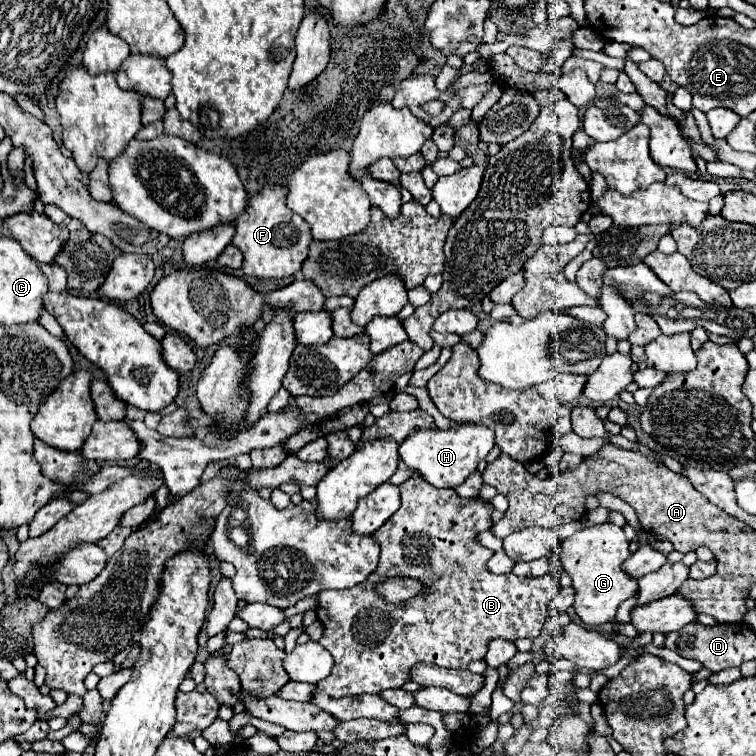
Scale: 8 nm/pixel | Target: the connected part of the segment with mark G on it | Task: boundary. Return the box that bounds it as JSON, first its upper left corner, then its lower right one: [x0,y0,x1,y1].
[562,524,638,626]

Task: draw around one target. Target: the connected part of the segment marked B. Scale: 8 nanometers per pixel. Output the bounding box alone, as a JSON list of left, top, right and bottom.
[316,478,558,698]

